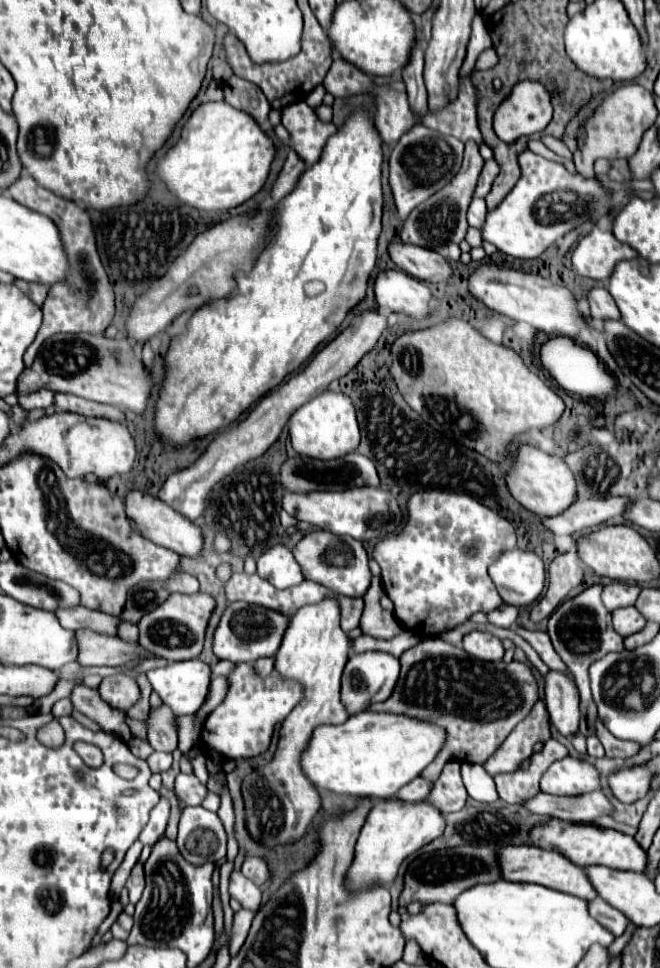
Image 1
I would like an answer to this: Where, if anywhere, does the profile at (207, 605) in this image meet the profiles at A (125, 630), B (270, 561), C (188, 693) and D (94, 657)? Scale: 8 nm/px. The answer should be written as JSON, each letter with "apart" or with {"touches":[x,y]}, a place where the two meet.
{"A":{"touches":[138,634]},"B":"apart","C":{"touches":[183,660]},"D":{"touches":[144,650]}}

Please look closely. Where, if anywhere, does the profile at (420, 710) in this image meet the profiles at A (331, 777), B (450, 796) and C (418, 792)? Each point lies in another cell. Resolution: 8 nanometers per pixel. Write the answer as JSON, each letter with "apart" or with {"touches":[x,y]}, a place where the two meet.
{"A":{"touches":[421,719]},"B":{"touches":[444,767]},"C":{"touches":[426,779]}}

